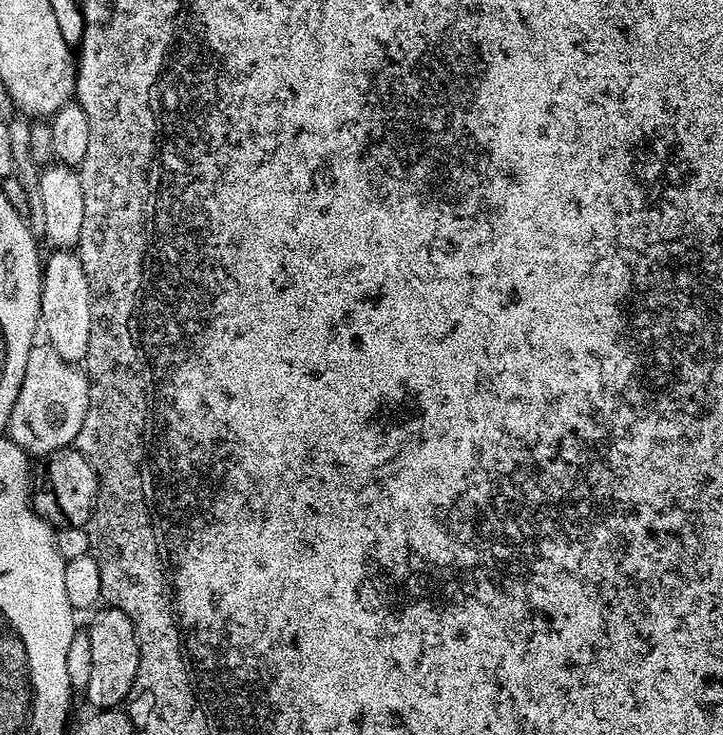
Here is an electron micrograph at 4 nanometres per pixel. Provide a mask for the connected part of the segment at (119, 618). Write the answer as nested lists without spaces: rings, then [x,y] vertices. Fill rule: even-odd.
[[[104,606],[96,614],[92,625],[87,625],[86,628],[90,638],[90,682],[86,695],[93,704],[91,706],[93,709],[120,708],[127,701],[134,686],[134,678],[138,674],[140,651],[136,641],[136,631],[130,618],[122,610]]]

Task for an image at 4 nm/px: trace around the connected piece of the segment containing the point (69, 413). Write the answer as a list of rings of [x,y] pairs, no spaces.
[[[47,342],[33,343],[30,358],[26,358],[26,374],[22,374],[22,386],[18,390],[18,398],[14,402],[14,410],[10,410],[10,418],[6,434],[29,457],[39,458],[54,450],[62,450],[75,445],[78,430],[82,430],[82,422],[86,422],[86,410],[90,406],[90,384],[88,374],[83,367],[73,361],[62,358],[58,350],[54,350]]]

